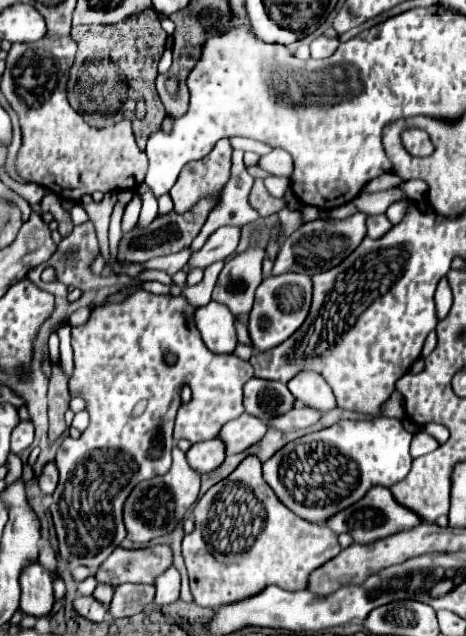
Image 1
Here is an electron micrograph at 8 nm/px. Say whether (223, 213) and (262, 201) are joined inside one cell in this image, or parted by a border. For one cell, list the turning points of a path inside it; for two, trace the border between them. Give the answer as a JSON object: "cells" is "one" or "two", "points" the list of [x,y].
{"cells":"two","points":[[257,181],[255,182],[255,187],[248,196],[248,202],[250,203],[250,206],[254,208],[256,212],[258,212],[258,214]]}

